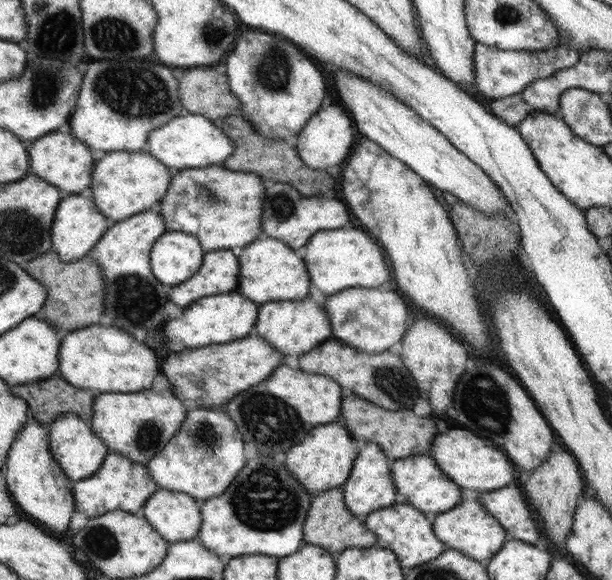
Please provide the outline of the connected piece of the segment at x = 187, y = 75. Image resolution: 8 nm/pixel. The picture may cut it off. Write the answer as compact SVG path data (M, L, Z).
M212 68L184 70L180 76L179 96L184 109L215 121L241 110L240 99L232 94L227 75Z

